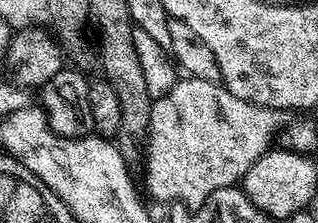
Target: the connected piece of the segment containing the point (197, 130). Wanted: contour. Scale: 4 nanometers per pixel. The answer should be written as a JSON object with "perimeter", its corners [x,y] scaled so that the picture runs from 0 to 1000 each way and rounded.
{"perimeter":[[[604,350],[560,354],[557,377],[538,408],[509,430],[491,435],[478,453],[469,489],[469,565],[462,605],[453,614],[456,646],[456,843],[453,857],[484,879],[494,897],[531,897],[528,906],[629,906],[648,897],[664,870],[676,870],[676,852],[692,843],[730,843],[755,830],[770,803],[777,762],[789,762],[789,744],[802,744],[802,726],[830,691],[849,677],[852,650],[862,641],[865,614],[884,587],[893,556],[909,552],[915,534],[912,507],[893,484],[830,484],[811,466],[796,466],[783,448],[764,439],[739,439],[739,422],[726,422],[692,372],[667,377],[664,368],[638,368]]]}

